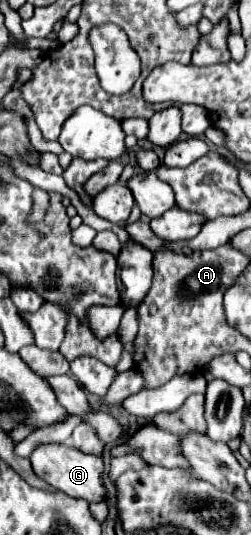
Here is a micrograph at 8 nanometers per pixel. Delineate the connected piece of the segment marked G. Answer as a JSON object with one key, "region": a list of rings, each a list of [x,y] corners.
{"region":[[[40,445],[30,455],[30,463],[34,473],[56,487],[58,491],[66,493],[74,499],[84,499],[88,503],[106,501],[106,487],[104,487],[104,461],[96,455],[86,455],[78,449],[68,449],[64,445]]]}

